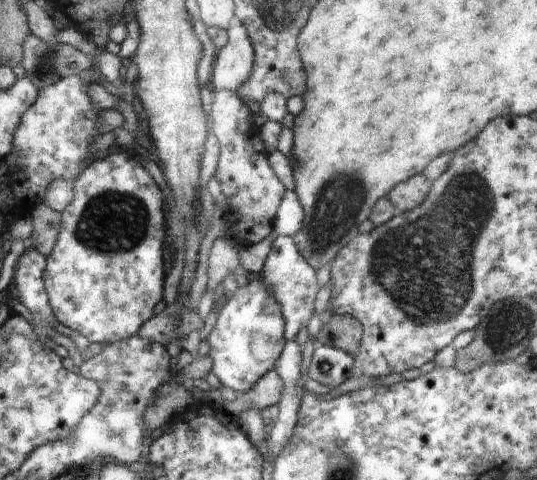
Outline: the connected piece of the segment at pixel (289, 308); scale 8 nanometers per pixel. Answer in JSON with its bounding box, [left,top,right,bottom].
[260,236,321,341]

